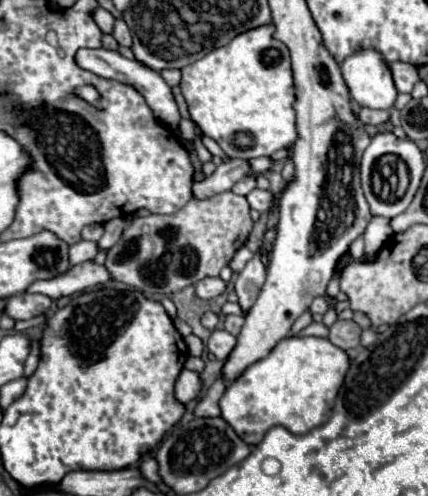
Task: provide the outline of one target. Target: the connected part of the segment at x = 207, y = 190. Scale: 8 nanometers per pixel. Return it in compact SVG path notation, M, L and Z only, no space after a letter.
M224 160L220 162L220 166L216 168L216 172L212 176L206 176L202 182L196 182L192 192L198 198L210 198L214 194L226 192L230 190L238 180L246 178L250 174L250 164L248 160Z

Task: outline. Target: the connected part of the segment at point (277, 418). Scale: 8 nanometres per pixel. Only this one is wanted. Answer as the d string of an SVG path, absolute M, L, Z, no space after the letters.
M284 338L266 358L248 366L228 384L220 400L222 418L250 446L262 442L272 426L284 426L292 434L306 434L328 420L348 366L348 354L328 338Z

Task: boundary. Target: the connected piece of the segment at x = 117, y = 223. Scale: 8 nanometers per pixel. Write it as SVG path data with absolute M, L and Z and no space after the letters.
M114 218L114 220L110 220L110 222L106 222L104 224L104 228L106 228L106 232L104 232L104 236L100 238L100 250L106 250L106 248L112 248L120 238L122 238L122 232L124 232L124 226L126 226L126 222L122 220L122 218Z

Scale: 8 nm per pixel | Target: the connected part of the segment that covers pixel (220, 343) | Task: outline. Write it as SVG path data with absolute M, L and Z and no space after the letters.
M214 330L210 334L208 350L216 356L216 360L226 362L226 358L234 350L234 346L236 346L236 336L232 336L230 332L226 332L226 330Z

